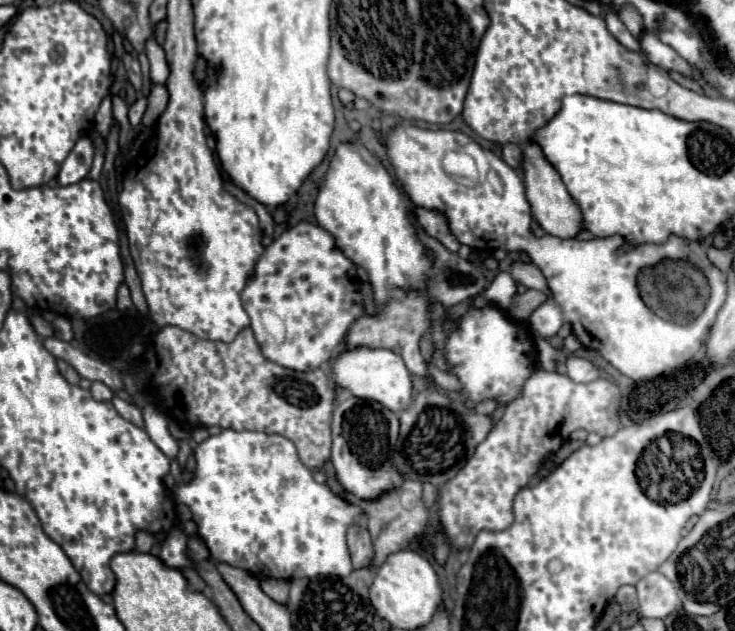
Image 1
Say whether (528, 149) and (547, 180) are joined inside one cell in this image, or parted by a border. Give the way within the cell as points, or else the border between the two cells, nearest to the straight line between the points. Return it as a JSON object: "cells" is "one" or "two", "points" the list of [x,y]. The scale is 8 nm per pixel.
{"cells":"one","points":[[539,165]]}

